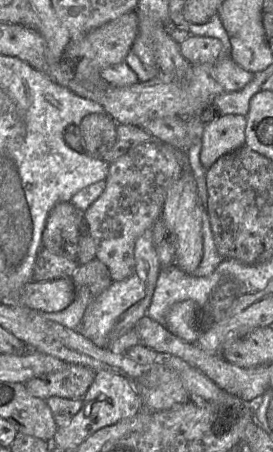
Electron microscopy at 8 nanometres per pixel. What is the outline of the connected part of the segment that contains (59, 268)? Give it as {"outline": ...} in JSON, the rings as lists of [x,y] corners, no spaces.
{"outline":[[[41,247],[35,260],[33,281],[46,282],[60,278],[70,278],[78,265],[77,259],[56,255]]]}

